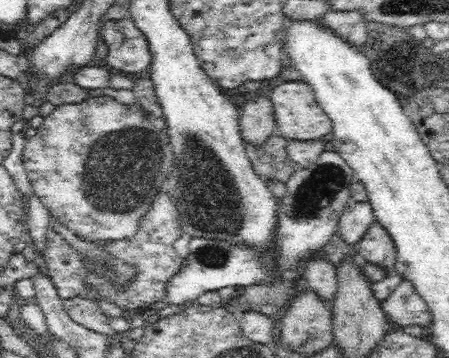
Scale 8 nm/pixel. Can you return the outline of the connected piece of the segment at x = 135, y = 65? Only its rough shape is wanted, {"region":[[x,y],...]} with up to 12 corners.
{"region":[[131,17],[104,20],[106,61],[129,74],[152,64],[148,39]]}

